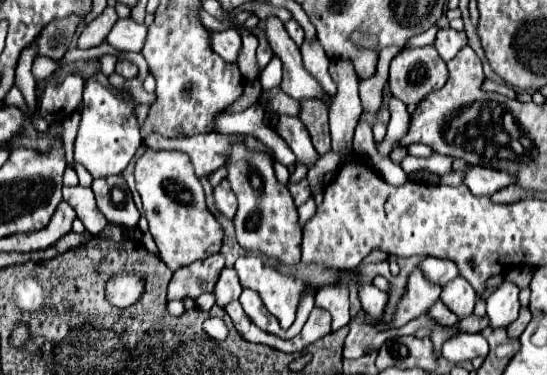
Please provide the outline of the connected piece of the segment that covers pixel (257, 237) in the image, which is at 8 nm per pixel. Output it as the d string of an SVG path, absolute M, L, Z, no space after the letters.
M242 143L232 147L232 155L226 163L228 181L238 197L238 213L234 217L236 239L246 251L260 251L266 257L278 259L282 263L300 261L300 241L302 227L298 223L298 211L288 195L288 187L278 183L272 169L270 155L260 155L248 151Z

